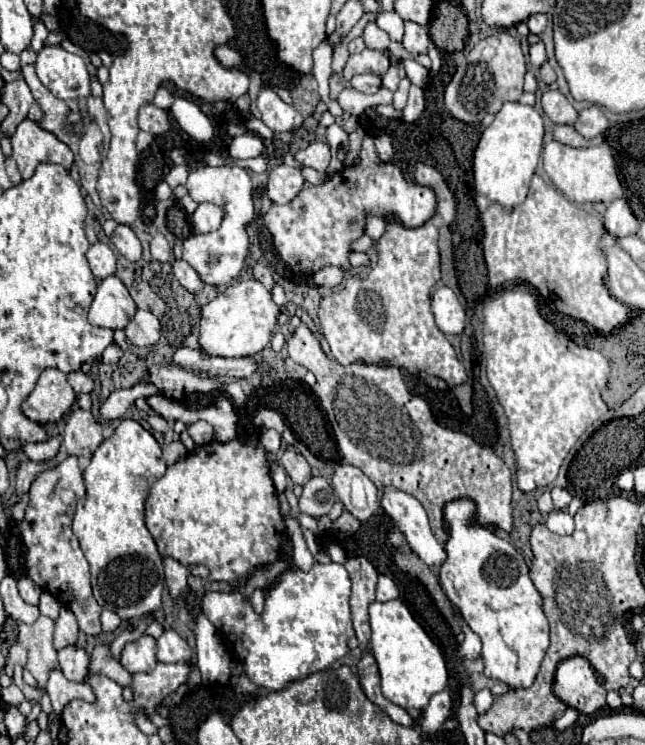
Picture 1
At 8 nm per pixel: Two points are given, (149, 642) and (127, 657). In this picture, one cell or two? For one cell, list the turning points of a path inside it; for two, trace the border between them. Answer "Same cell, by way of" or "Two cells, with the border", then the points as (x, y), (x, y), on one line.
Same cell, by way of (137, 657)

